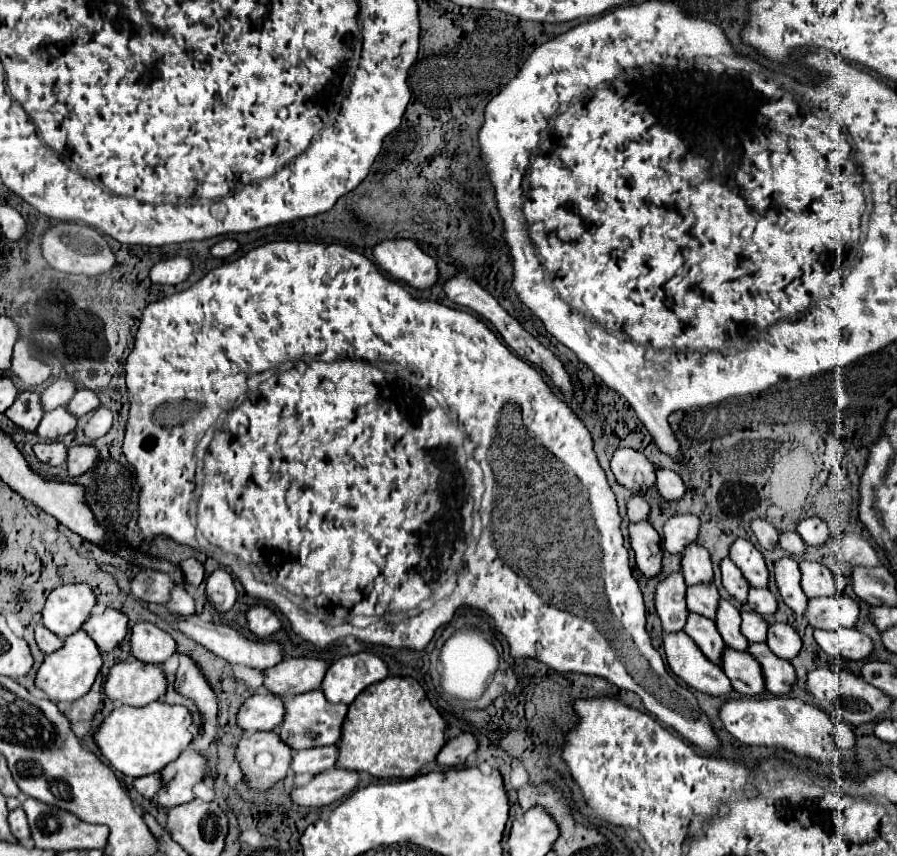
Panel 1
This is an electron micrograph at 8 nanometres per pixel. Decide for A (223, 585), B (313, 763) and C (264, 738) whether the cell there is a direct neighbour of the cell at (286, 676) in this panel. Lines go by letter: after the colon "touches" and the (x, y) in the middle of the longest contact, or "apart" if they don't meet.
A: apart
B: apart
C: apart

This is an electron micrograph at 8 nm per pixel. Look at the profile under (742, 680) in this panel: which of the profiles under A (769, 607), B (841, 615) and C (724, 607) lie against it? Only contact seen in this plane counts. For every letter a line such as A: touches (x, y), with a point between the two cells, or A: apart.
A: apart
B: apart
C: touches (736, 649)

